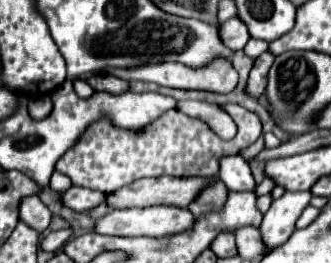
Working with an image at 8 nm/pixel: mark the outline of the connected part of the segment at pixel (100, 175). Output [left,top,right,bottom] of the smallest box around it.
[59,104,261,194]

